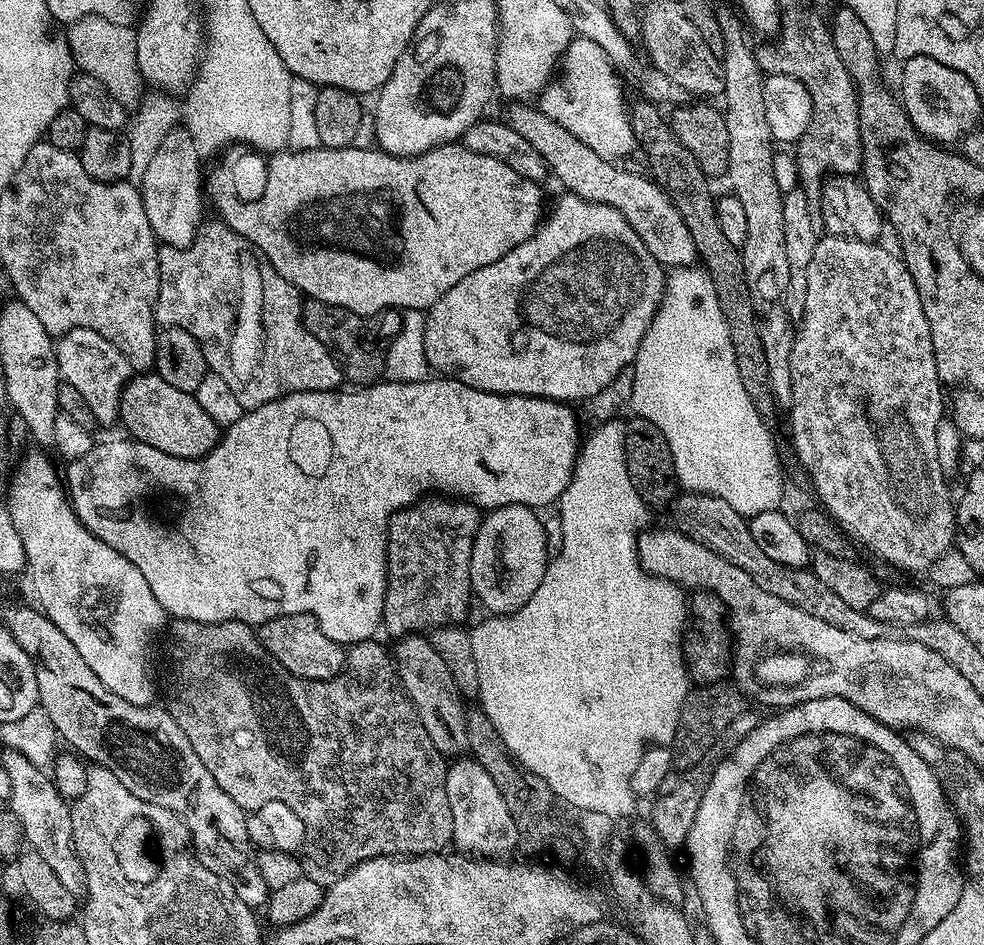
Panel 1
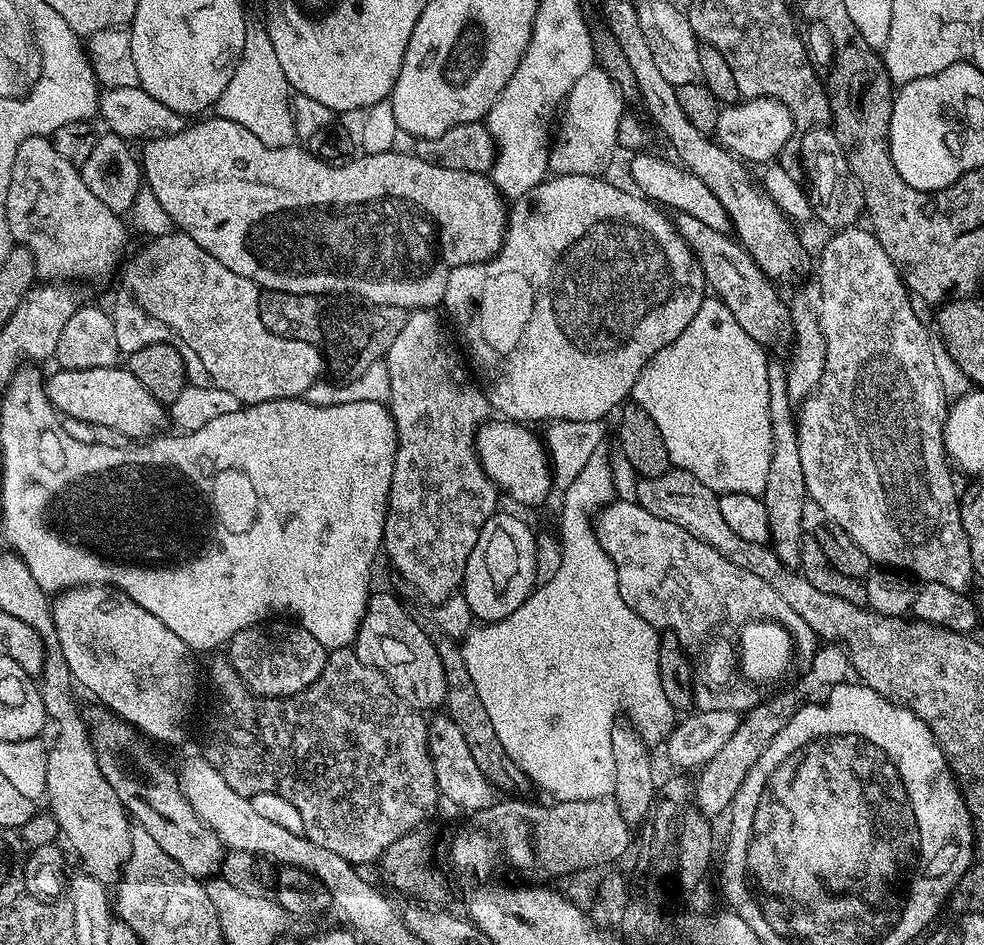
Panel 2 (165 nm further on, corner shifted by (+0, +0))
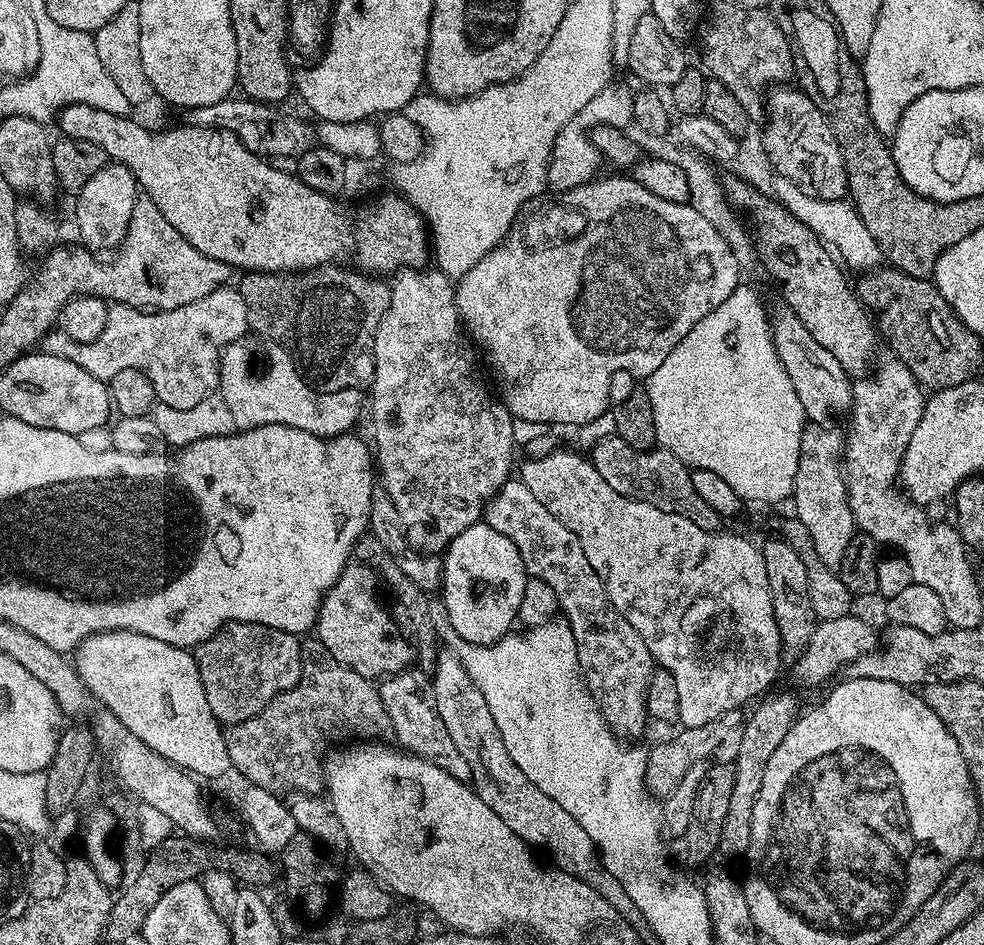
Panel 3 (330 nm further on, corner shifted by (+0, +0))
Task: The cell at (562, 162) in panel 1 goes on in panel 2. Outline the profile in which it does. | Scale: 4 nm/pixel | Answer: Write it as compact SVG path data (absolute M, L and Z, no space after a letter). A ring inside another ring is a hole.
M676 212L674 216L676 232L690 246L696 256L696 261L704 271L704 282L709 289L714 291L715 299L721 300L734 314L738 326L754 338L765 349L771 350L779 344L784 344L793 339L792 319L788 313L788 304L776 293L777 285L765 276L754 262L750 253L741 246L739 240L727 232L719 232L713 227L706 226L701 220L691 217L690 214Z

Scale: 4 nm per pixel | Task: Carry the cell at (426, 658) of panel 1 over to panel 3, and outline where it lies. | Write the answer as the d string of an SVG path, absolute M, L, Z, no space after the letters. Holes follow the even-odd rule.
M349 563L325 594L314 632L338 662L369 677L383 678L413 667L414 645L396 625L393 613L384 609L376 597L376 586L378 575L374 570L361 563Z

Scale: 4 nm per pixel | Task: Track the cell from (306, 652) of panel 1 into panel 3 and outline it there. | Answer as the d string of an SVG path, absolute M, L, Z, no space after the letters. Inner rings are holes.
M235 620L232 624L223 624L213 636L206 638L206 642L202 642L194 649L194 655L202 678L202 686L206 690L206 702L210 702L214 718L224 726L246 722L246 718L257 716L274 698L278 698L286 690L295 688L304 672L301 637L295 632L274 630L270 626L254 622Z

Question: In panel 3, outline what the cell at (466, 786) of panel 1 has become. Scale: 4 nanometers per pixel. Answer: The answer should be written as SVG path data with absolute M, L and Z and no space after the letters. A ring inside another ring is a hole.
M413 666L404 669L403 672L395 672L393 676L383 677L378 687L380 697L386 706L386 714L390 718L392 727L391 735L396 735L395 743L405 752L411 752L414 756L420 756L426 762L446 770L454 778L468 782L471 781L470 762L462 758L458 746L454 746L454 738L446 730L441 715L438 714L438 702L434 700L432 681L427 671Z

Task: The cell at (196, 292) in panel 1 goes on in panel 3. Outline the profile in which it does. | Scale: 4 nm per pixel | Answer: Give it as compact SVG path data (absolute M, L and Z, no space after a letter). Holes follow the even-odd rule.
M225 286L214 290L214 294L206 294L206 298L198 298L198 302L190 302L190 306L178 306L178 310L165 312L141 312L139 308L130 308L127 304L113 303L108 309L106 330L102 330L94 342L79 344L63 330L53 330L44 335L42 348L58 358L70 358L70 362L86 370L86 374L105 382L112 380L118 370L142 370L142 374L150 378L159 403L186 410L190 406L198 406L198 402L217 387L221 351L230 344L243 341L244 335L249 335L249 332L246 302L242 302L242 294L235 287Z

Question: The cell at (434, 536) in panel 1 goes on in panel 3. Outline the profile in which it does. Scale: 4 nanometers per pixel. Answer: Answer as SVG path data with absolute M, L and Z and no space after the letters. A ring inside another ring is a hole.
M427 267L403 268L401 272L395 273L391 277L390 306L378 326L378 334L374 342L376 377L372 379L370 385L370 391L372 391L372 396L370 392L370 412L372 408L372 436L370 435L370 440L374 445L374 464L378 469L379 479L382 481L382 489L389 495L390 501L394 502L409 543L420 553L440 554L448 547L449 542L458 538L458 534L462 534L462 530L481 523L484 505L513 475L512 447L516 444L515 426L517 427L517 425L514 423L512 413L497 399L494 392L494 397L492 397L492 392L488 389L483 374L480 373L480 364L476 361L477 349L474 347L473 341L466 335L465 329L462 327L460 312L456 308L456 290L453 281L439 270L428 271Z

